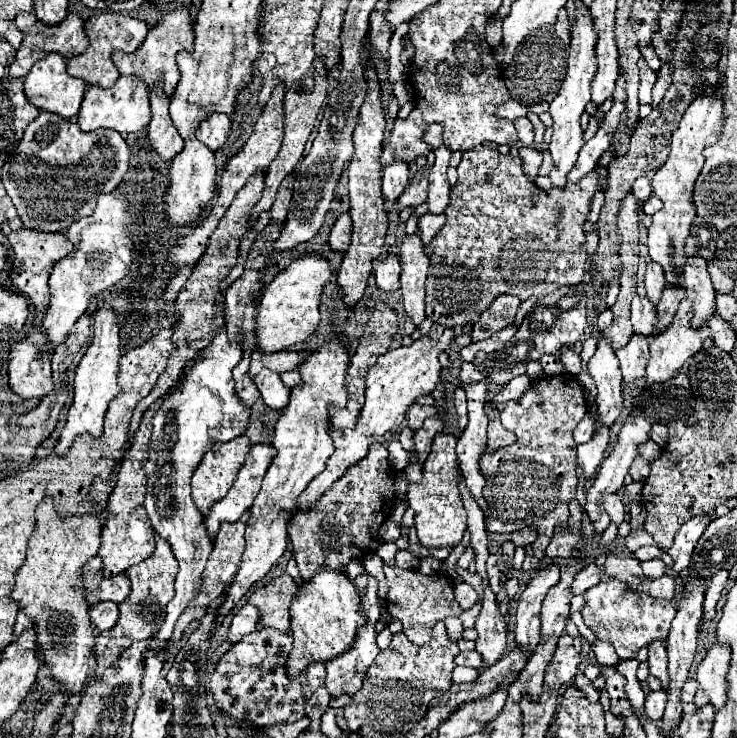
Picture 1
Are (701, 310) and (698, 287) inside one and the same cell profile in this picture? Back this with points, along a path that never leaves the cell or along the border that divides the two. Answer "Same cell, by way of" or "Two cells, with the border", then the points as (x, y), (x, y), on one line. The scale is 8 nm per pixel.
Same cell, by way of (703, 298)

